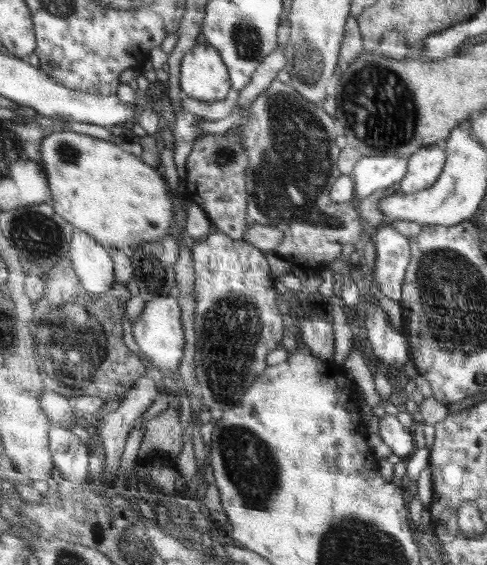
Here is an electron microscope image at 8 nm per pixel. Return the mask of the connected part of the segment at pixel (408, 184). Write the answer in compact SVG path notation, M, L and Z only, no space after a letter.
M434 144L413 153L408 161L408 172L400 180L400 192L411 194L420 192L436 183L444 171L448 151L444 144Z

